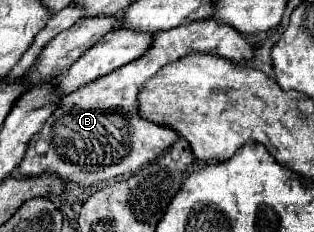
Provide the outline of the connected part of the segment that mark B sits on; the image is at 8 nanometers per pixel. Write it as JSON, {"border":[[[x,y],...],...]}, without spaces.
{"border":[[[212,18],[158,32],[154,36],[154,44],[144,56],[64,96],[62,106],[46,120],[38,134],[38,138],[50,142],[48,152],[40,156],[34,150],[34,142],[28,144],[28,150],[18,166],[20,174],[28,178],[42,172],[54,172],[74,184],[102,184],[122,174],[132,174],[146,162],[154,160],[178,138],[178,134],[172,128],[152,124],[150,120],[138,116],[138,90],[144,80],[154,76],[162,66],[186,56],[188,52],[220,54],[240,64],[252,60],[254,46],[232,26],[220,24]]]}

